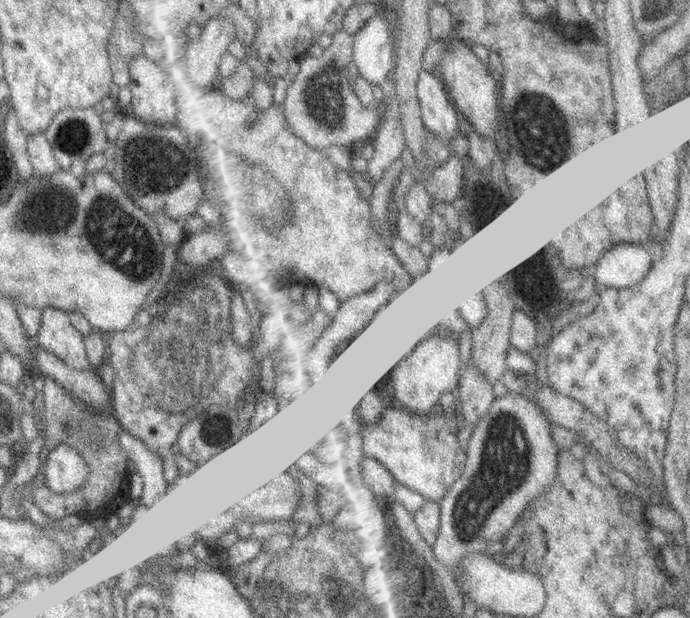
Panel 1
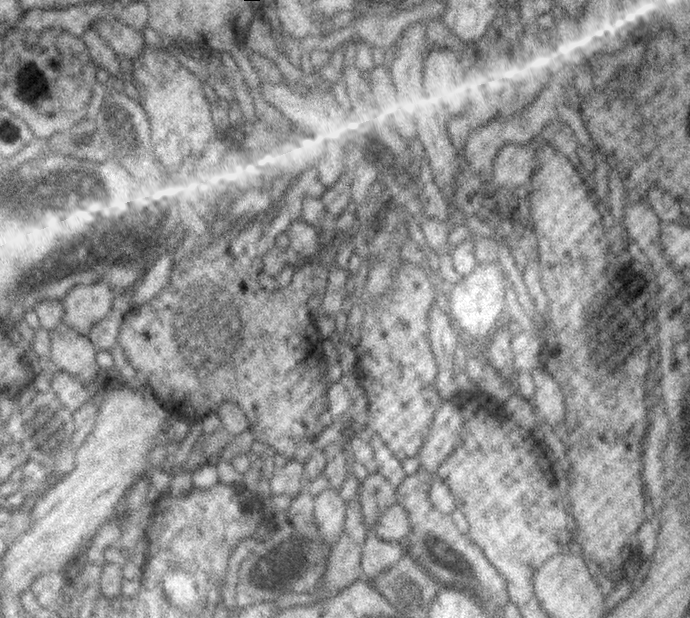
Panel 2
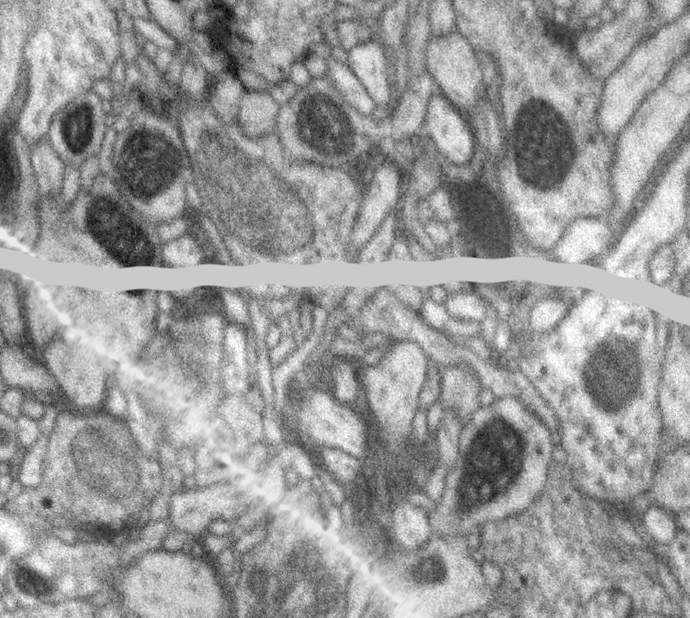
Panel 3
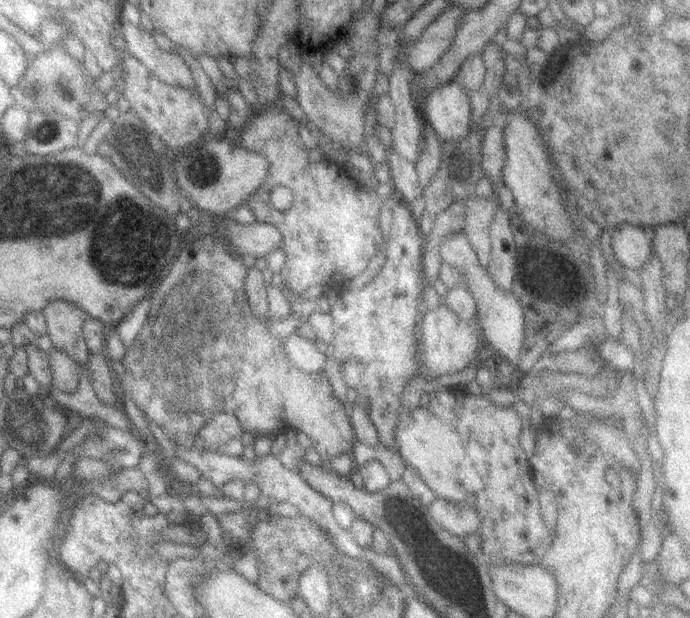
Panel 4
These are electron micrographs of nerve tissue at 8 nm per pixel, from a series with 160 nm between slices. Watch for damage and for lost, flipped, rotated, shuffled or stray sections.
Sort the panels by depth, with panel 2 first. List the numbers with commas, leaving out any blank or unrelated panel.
2, 4, 1, 3

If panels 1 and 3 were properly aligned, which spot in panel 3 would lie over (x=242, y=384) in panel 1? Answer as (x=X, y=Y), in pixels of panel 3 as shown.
(x=242, y=394)

